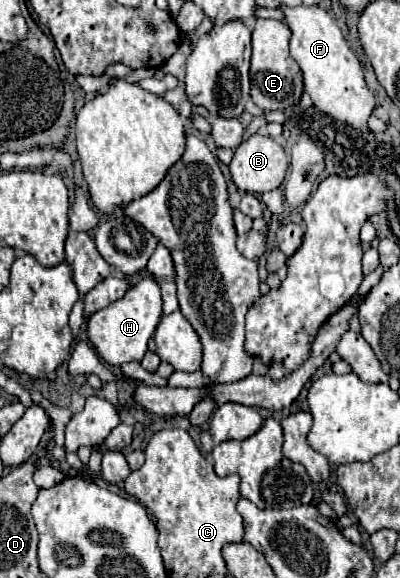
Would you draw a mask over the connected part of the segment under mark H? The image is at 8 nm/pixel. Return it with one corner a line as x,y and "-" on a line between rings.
143,275
139,281
131,285
131,289
119,301
91,315
87,323
87,335
105,363
109,363
111,367
121,367
123,363
141,361
145,357
147,343
153,337
161,317
163,317
161,287
151,275

